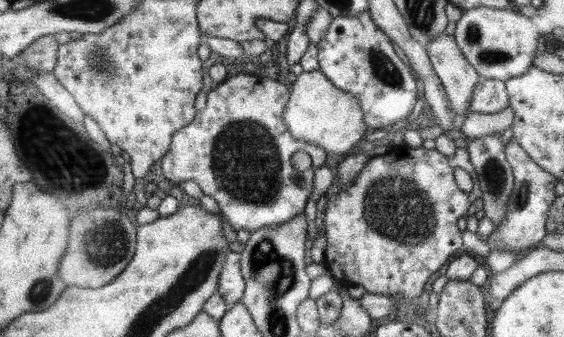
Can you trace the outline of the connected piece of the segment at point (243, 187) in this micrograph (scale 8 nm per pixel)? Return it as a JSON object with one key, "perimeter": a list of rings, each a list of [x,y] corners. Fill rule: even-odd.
{"perimeter":[[[243,72],[230,74],[208,93],[206,107],[196,112],[188,125],[174,132],[169,150],[161,157],[165,179],[180,186],[190,179],[198,183],[203,195],[210,195],[218,203],[221,215],[236,232],[244,229],[252,233],[264,227],[274,227],[304,213],[308,197],[314,189],[314,171],[325,165],[327,153],[312,143],[294,139],[290,129],[286,127],[284,108],[290,98],[290,91],[278,80],[262,75]],[[296,151],[310,155],[313,161],[310,169],[300,172],[292,166],[290,159]]]}

